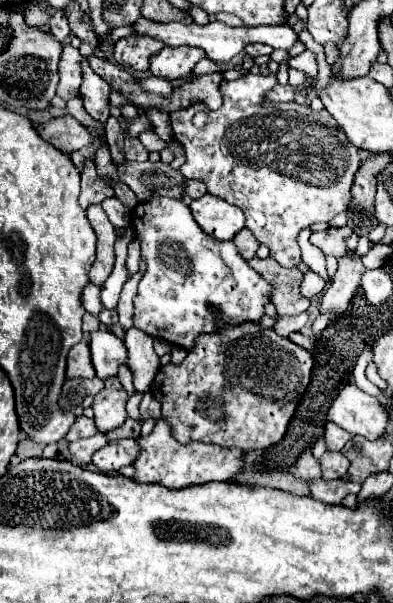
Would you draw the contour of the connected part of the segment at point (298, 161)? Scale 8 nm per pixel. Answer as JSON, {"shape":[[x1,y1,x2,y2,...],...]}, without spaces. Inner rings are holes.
{"shape":[[248,72,246,76,242,76,242,78,238,78,238,80,232,80,232,82,222,80,222,82,220,82,220,94,222,94,222,100,224,100,224,102,222,102,222,106,220,106,218,110,208,110,204,104,192,104,192,108,186,108,186,110,180,110,180,112,172,112,170,122,172,122,174,140,180,142,182,148,184,148,184,152,186,152,186,164,182,164,180,172,182,172,188,180,200,180,200,182,204,182,204,184,208,186,208,192,210,192,210,194,214,194,214,196,226,200,228,204,234,204,234,206,242,208,244,214,246,214,246,228,254,234,254,238,256,238,260,244,264,244,264,246,270,248,270,256,272,256,280,266,292,268,292,266,298,266,298,264,300,264,300,246,298,246,298,242,296,242,298,232,300,232,302,228,312,226,314,222,330,222,336,214,346,212,348,202,350,202,350,198,352,198,352,196,350,196,350,186,352,186,356,168,360,168,362,152,346,138,344,130,336,124,336,120,328,114,328,110,316,112,316,110,312,110,310,106,300,106,300,104,296,104,296,102,270,102,270,100,266,98,266,92,274,86,274,82,276,82,276,76,274,76,274,74,262,76,262,74,252,74,252,72],[196,112,206,112,206,114,208,114,206,126,196,128,196,126,192,124,192,118,194,118]]}

